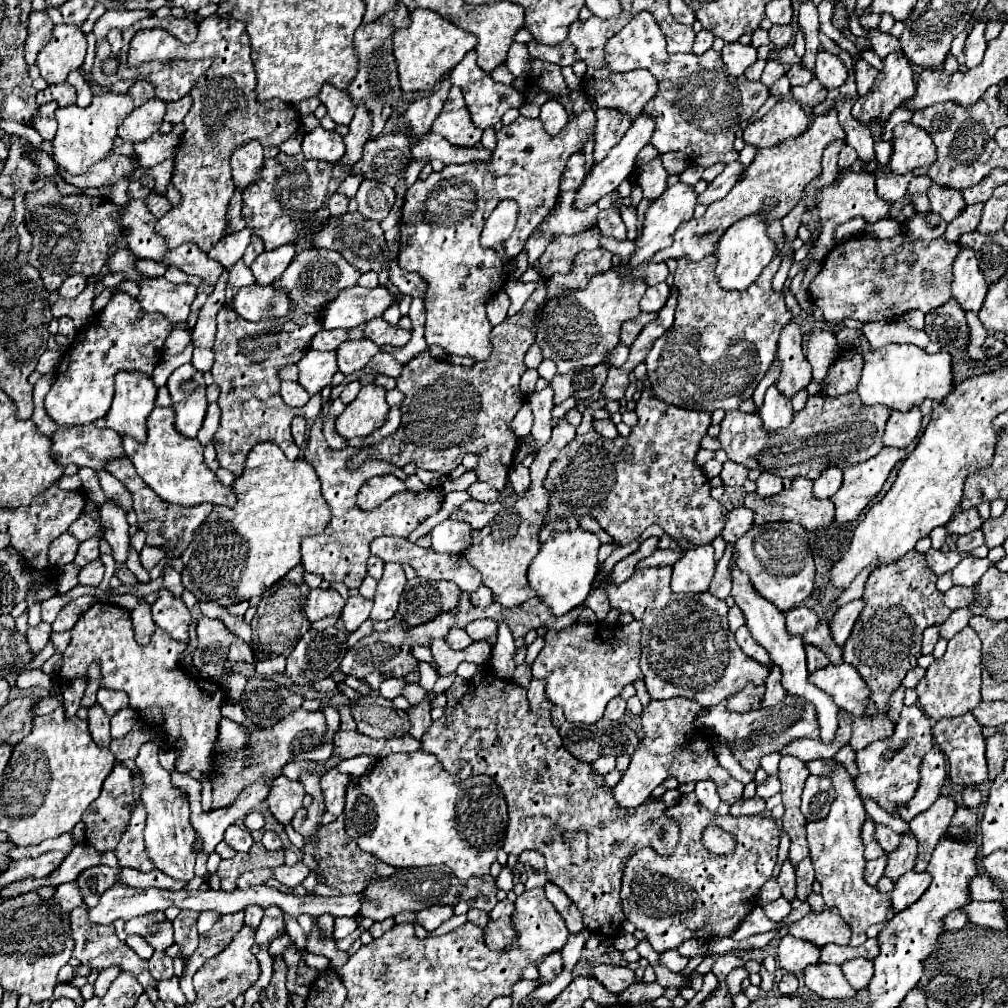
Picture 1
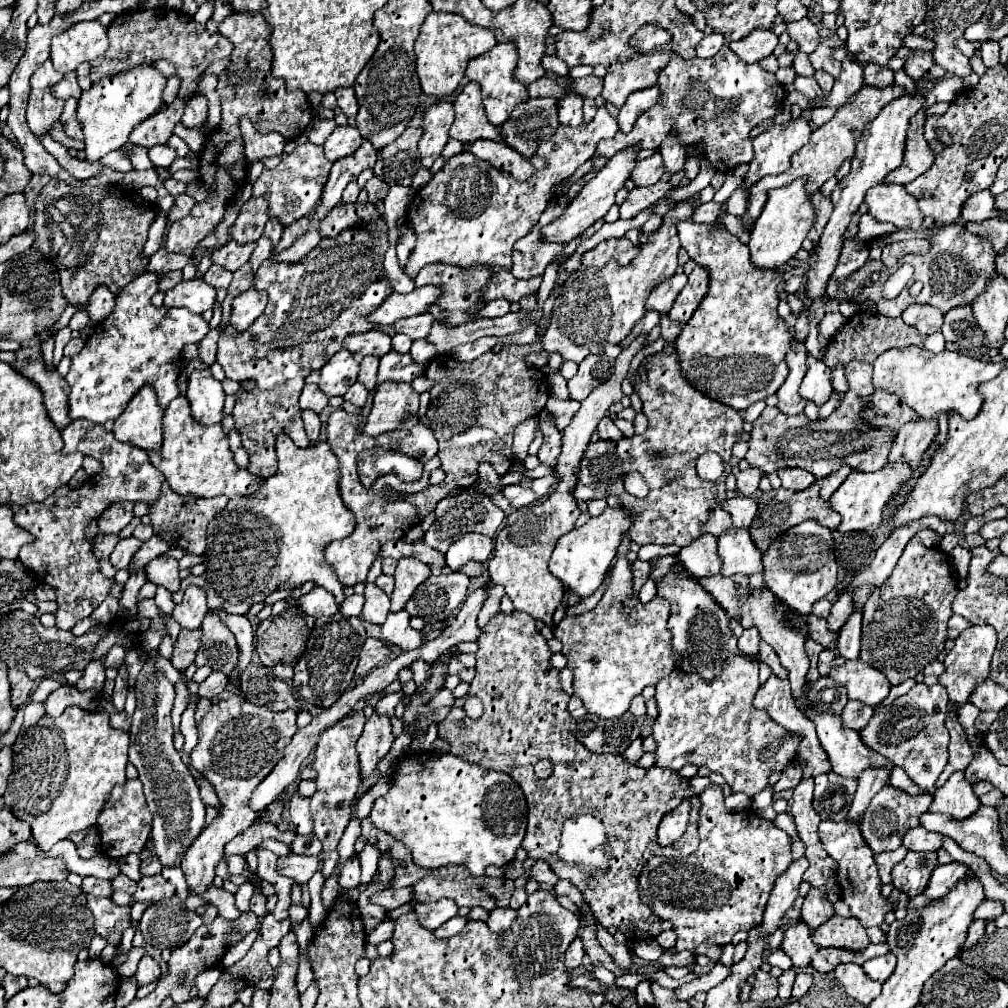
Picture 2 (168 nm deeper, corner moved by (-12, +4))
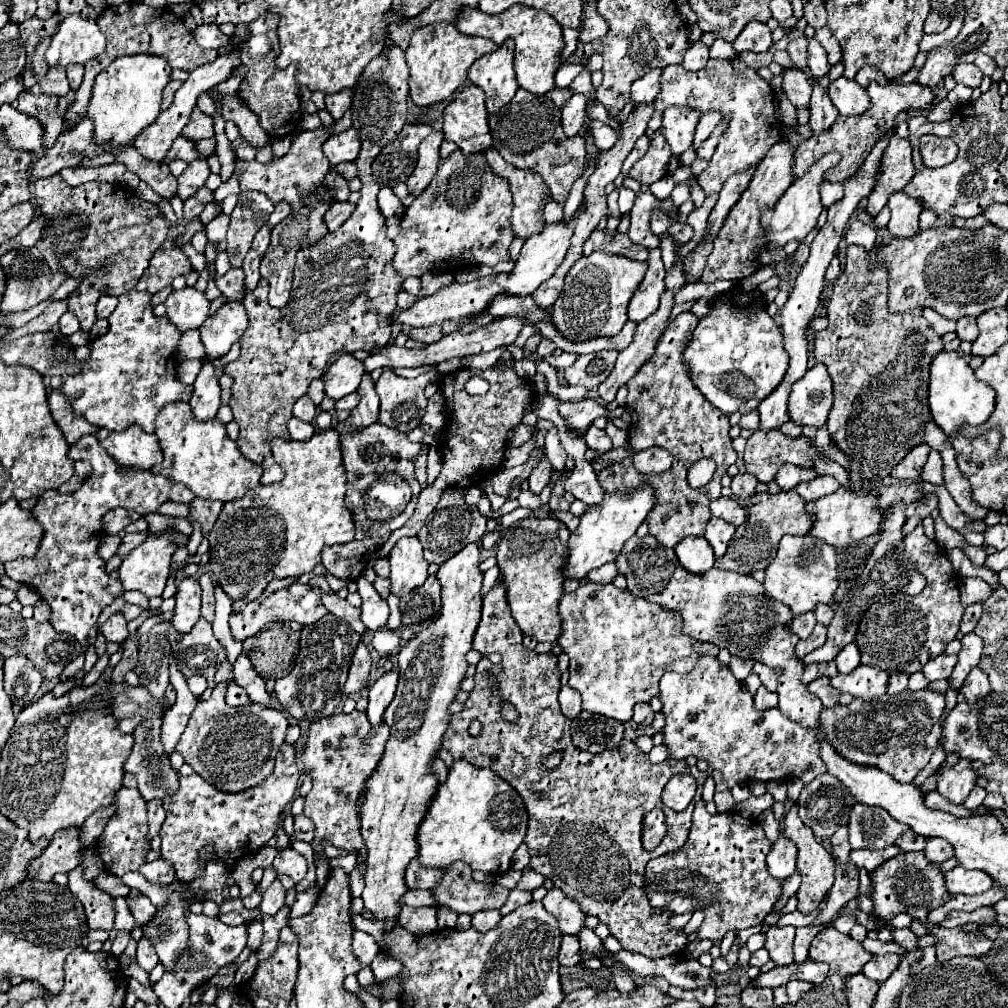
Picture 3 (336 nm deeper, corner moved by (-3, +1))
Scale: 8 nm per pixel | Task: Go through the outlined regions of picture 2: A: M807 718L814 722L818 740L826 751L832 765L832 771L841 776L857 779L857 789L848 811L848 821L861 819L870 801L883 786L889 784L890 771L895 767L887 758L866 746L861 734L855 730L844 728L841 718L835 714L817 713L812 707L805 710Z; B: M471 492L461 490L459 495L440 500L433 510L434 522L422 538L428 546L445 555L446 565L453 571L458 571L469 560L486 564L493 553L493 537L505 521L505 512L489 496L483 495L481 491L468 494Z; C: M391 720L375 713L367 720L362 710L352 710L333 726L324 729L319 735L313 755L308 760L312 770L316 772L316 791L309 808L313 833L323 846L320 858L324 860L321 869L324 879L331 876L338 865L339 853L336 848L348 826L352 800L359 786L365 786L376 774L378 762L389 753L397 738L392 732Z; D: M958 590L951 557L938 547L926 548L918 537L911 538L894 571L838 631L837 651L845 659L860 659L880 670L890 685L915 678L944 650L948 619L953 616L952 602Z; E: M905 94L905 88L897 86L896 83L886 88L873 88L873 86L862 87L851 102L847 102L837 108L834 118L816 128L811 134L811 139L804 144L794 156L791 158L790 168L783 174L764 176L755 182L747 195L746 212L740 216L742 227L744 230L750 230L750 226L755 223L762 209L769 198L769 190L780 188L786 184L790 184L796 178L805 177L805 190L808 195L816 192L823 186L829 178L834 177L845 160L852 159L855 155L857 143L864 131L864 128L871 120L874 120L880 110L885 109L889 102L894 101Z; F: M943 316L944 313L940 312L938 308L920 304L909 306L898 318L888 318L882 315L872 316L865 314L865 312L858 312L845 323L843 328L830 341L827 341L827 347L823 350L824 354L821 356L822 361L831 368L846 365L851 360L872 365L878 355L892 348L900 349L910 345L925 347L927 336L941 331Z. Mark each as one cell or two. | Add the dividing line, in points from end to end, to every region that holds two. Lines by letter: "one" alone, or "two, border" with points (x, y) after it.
A: two, border (889, 771), (884, 765), (869, 765), (857, 776), (857, 779)
B: two, border (492, 537), (479, 532), (466, 532), (449, 545), (445, 554)
C: two, border (367, 720), (362, 726), (361, 734), (354, 746), (358, 760), (359, 785)
D: two, border (861, 609), (860, 634), (859, 658)
E: one
F: two, border (901, 316), (905, 323), (913, 326), (926, 337)

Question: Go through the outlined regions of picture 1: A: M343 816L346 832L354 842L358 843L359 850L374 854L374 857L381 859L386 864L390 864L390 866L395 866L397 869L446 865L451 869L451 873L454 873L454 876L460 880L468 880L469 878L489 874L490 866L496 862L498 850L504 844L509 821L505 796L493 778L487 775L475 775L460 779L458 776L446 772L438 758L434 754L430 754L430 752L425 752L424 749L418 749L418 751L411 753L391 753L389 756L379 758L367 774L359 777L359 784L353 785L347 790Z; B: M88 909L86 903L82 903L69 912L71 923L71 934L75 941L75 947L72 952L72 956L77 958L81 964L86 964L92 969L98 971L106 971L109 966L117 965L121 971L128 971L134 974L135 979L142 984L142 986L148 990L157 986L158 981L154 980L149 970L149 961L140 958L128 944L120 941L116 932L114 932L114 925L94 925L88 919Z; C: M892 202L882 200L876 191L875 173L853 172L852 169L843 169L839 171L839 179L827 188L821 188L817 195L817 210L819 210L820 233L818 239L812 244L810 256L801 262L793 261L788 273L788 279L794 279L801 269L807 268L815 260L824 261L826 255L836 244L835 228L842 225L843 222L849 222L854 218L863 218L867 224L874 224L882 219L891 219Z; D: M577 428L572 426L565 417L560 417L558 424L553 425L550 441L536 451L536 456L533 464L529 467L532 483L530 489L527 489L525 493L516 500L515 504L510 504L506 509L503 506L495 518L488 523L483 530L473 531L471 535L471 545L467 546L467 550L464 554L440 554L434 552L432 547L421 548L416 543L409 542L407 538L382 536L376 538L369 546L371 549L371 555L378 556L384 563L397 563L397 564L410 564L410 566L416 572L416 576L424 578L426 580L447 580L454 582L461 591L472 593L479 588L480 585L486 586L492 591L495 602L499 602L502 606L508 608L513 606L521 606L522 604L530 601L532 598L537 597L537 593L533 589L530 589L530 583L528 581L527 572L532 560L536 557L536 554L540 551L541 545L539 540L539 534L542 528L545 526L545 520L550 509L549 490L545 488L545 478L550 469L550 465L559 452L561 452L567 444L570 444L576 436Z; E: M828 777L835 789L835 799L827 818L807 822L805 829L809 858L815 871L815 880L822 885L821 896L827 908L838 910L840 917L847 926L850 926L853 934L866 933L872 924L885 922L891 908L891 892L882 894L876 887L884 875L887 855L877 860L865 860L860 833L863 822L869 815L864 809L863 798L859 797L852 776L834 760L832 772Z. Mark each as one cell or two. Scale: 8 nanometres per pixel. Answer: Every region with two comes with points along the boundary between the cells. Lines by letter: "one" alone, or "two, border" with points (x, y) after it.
A: one
B: one
C: one
D: two, border (463, 554), (465, 559), (480, 575), (482, 584)
E: two, border (866, 860), (862, 876), (870, 885), (875, 886)

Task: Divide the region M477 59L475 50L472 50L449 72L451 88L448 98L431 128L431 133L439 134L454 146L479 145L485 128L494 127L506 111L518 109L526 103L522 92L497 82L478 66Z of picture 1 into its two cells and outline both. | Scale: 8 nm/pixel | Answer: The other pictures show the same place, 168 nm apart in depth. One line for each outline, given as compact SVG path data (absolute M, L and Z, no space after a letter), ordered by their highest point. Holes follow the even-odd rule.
M475 50L466 54L466 57L449 72L449 82L462 90L472 123L483 131L485 128L492 128L494 124L498 124L506 111L523 106L526 98L516 88L505 86L493 79L488 72L478 66L477 59Z
M451 85L440 115L434 121L431 133L439 134L454 146L477 146L482 130L472 123L462 90Z

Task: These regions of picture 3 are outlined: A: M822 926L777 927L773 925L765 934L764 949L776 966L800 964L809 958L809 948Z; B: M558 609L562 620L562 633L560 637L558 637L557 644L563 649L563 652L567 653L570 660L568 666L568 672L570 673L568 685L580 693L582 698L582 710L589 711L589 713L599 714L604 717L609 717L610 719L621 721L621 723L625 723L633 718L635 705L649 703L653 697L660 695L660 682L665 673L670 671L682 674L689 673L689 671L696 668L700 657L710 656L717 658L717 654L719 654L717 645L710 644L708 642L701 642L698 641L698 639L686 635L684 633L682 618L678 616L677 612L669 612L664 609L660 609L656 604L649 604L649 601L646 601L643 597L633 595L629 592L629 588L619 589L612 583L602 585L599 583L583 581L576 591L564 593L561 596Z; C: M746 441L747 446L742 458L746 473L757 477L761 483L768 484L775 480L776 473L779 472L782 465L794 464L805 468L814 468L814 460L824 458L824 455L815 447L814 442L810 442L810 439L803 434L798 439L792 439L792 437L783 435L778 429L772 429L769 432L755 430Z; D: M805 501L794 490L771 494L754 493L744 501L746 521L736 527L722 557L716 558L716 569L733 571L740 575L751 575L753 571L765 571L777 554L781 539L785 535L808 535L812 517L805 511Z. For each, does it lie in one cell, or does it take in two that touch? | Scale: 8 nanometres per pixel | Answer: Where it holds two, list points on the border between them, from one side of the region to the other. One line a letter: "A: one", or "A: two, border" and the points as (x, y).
A: two, border (796, 928), (792, 947), (792, 960), (794, 962)
B: one
C: one
D: one

